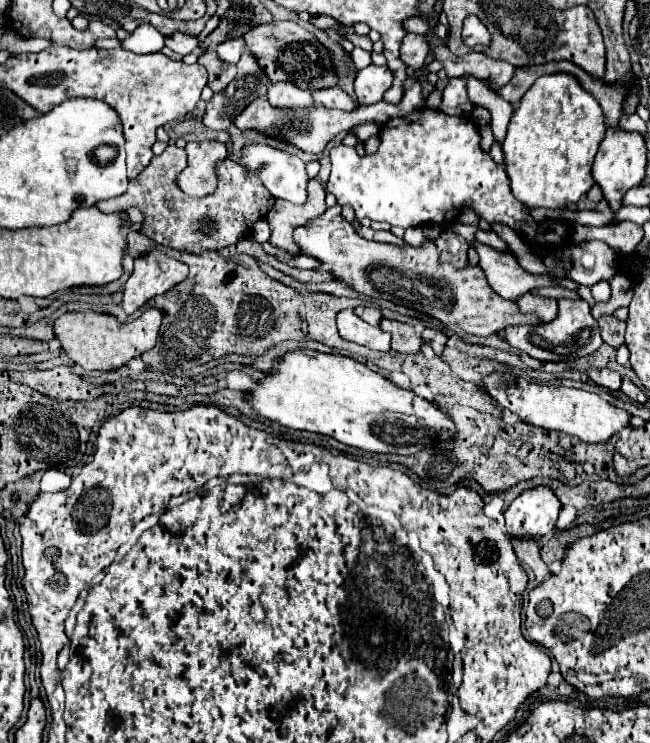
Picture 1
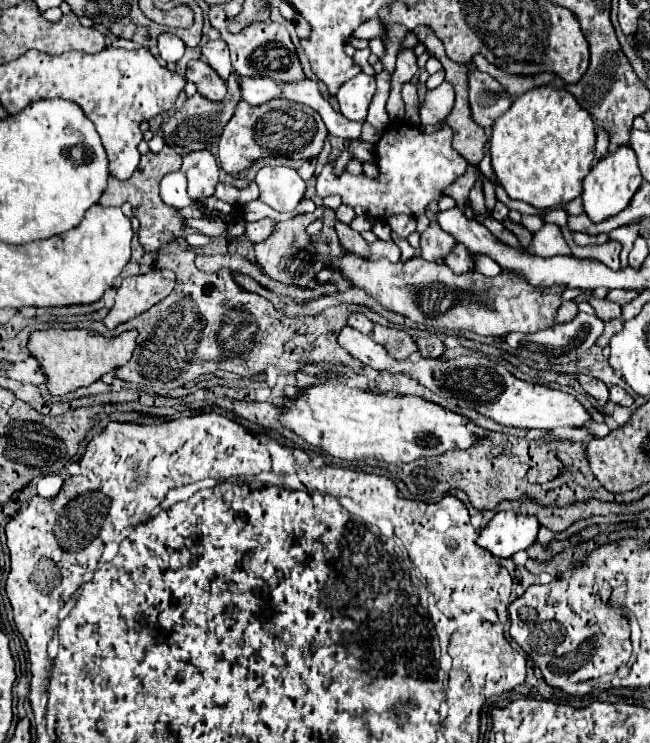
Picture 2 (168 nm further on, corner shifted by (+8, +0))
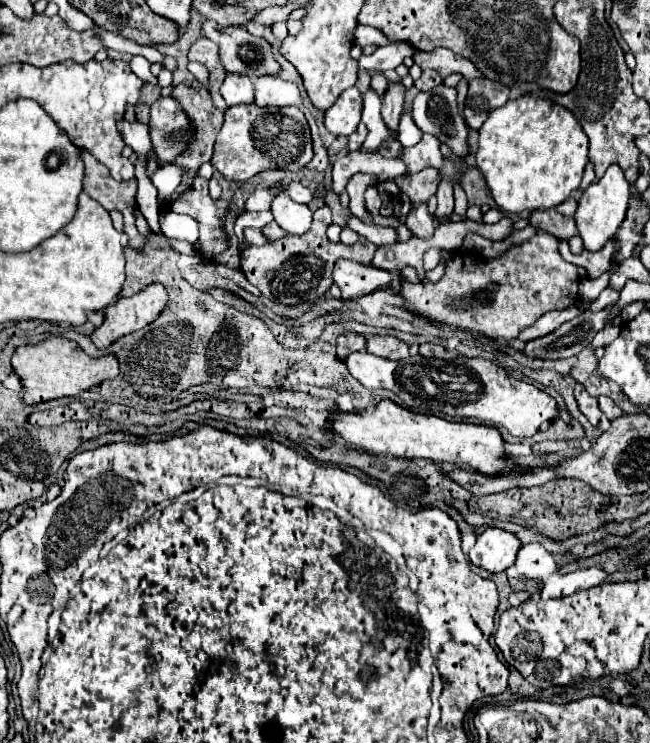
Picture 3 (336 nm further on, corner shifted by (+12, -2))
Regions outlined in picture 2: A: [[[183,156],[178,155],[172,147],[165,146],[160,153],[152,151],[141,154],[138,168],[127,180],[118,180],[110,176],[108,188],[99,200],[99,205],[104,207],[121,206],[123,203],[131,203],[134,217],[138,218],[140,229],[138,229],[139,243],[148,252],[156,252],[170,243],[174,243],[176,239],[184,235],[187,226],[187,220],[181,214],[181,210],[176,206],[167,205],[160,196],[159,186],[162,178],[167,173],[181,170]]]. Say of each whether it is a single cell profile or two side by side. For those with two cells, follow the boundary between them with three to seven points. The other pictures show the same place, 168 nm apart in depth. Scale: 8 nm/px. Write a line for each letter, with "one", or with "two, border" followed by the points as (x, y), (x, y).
A: one

